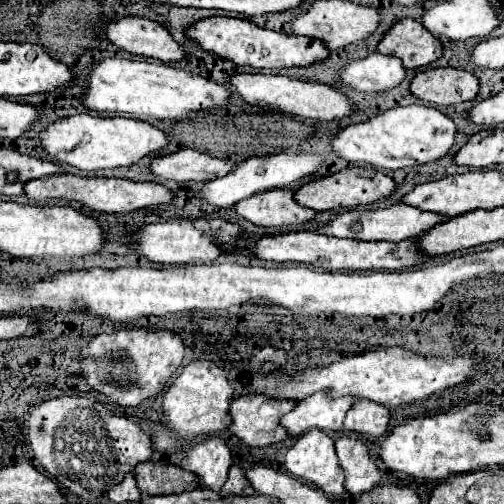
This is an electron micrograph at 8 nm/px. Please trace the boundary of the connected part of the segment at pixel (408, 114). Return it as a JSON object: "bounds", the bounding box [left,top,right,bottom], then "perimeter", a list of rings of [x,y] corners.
{"bounds":[333,106,455,170],"perimeter":[[[399,106],[391,108],[367,122],[347,126],[333,138],[333,150],[347,162],[371,164],[375,168],[399,170],[437,162],[455,144],[455,122],[431,106]]]}

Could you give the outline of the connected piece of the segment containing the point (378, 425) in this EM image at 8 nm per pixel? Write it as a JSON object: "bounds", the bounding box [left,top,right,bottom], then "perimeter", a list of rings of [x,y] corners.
{"bounds":[343,400,389,436],"perimeter":[[[355,400],[345,416],[343,426],[351,432],[367,436],[383,436],[389,424],[389,410],[371,400]]]}

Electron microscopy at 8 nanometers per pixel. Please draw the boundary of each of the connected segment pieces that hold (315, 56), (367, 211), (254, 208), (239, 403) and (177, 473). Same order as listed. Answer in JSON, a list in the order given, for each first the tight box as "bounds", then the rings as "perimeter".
[{"bounds":[187,18,329,68],"perimeter":[[[205,18],[193,24],[187,30],[187,38],[197,40],[205,50],[217,54],[223,60],[231,60],[241,66],[251,66],[251,68],[301,68],[301,66],[311,66],[315,62],[321,62],[329,56],[327,46],[317,40],[317,38],[307,38],[307,36],[295,36],[295,34],[283,34],[283,32],[273,32],[255,26],[253,22],[237,20],[237,18]]]},{"bounds":[317,204,449,242],"perimeter":[[[399,204],[399,206],[389,206],[389,208],[361,208],[361,210],[347,210],[339,214],[331,224],[319,228],[317,232],[331,234],[337,238],[348,238],[360,241],[389,241],[399,242],[405,238],[415,238],[431,228],[447,222],[449,216],[441,216],[435,212],[423,212],[419,208],[413,208],[409,204]]]},{"bounds":[235,190,315,228],"perimeter":[[[271,190],[267,194],[253,194],[235,204],[235,210],[245,220],[265,228],[299,228],[315,218],[315,210],[303,208],[293,198],[291,190]]]},{"bounds":[229,396,295,446],"perimeter":[[[265,396],[235,398],[229,408],[233,420],[229,430],[247,446],[271,446],[287,438],[287,432],[279,426],[279,420],[293,408],[295,406],[291,406],[291,402],[275,402]]]},{"bounds":[133,462,198,496],"perimeter":[[[143,462],[133,470],[137,488],[141,494],[147,496],[161,496],[161,494],[181,494],[185,490],[198,487],[198,478],[192,472],[187,472],[173,464],[155,464]]]}]

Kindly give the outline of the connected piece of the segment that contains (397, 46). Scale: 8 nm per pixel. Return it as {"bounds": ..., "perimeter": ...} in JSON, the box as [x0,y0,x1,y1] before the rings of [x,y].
{"bounds":[379,18,443,68],"perimeter":[[[405,18],[383,36],[379,52],[401,58],[403,68],[421,68],[443,56],[443,44],[417,20]]]}

